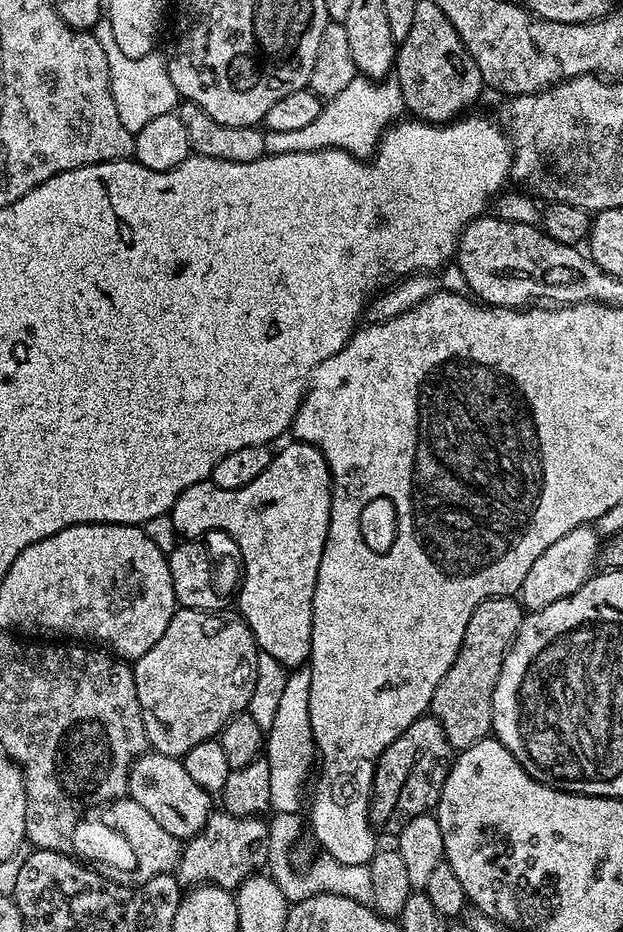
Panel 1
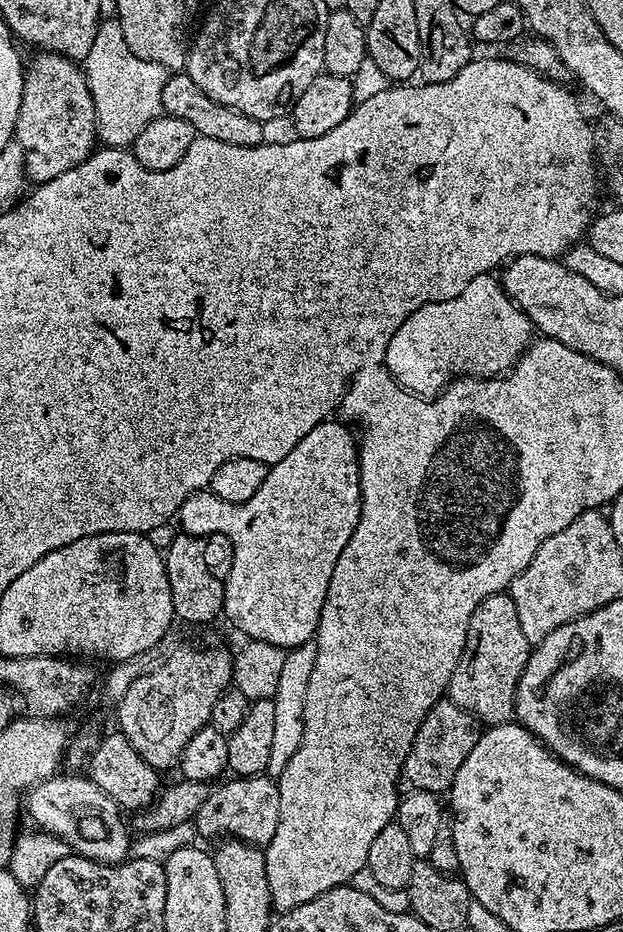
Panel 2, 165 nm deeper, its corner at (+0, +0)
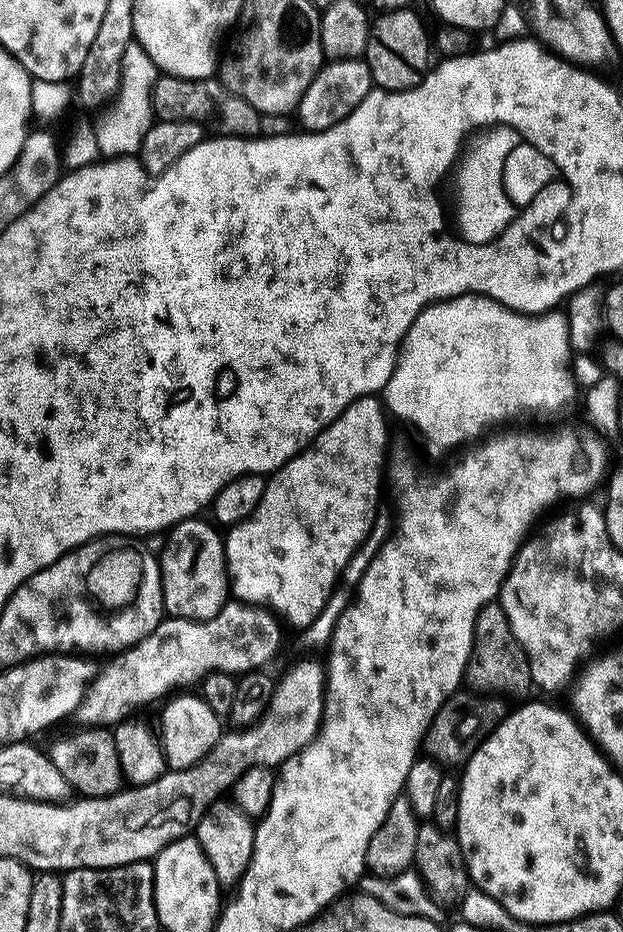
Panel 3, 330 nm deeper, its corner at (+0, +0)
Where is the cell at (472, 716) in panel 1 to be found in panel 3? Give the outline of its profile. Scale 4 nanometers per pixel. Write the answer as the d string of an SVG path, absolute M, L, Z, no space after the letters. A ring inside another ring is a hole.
M499 602L482 606L474 626L474 642L464 678L469 689L485 694L499 694L505 698L524 696L533 687L526 654L510 630L510 622Z

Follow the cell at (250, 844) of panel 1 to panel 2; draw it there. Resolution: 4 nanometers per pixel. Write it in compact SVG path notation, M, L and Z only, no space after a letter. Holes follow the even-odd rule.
M267 774L228 779L220 782L225 784L217 783L217 788L213 787L209 791L206 802L202 802L196 811L194 825L196 824L197 830L204 836L220 838L227 834L253 846L268 845L270 838L274 838L274 830L278 828L279 783Z

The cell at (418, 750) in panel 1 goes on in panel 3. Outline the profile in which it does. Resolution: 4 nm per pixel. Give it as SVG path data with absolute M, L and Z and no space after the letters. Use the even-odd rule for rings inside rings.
M475 690L457 691L455 696L440 707L438 714L434 714L428 732L424 735L423 751L441 765L447 766L452 762L461 765L507 718L509 711L509 701L499 694L485 694Z

